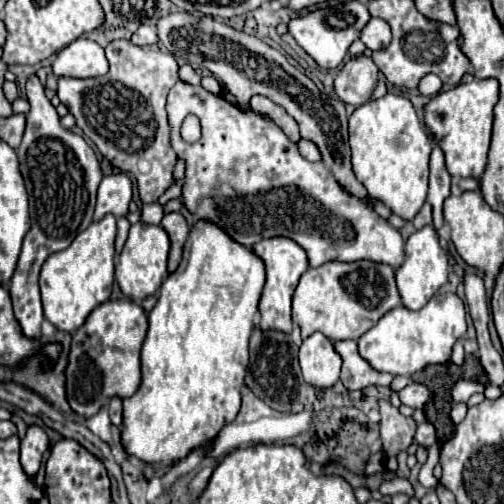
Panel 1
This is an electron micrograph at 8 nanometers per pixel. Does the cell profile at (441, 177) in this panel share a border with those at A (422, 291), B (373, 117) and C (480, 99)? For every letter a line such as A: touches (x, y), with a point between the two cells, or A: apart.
A: touches (434, 229)
B: touches (428, 172)
C: touches (443, 159)

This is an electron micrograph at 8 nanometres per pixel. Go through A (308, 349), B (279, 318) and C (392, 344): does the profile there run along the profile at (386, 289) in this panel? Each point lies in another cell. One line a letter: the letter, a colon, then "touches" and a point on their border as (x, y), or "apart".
A: touches (321, 333)
B: touches (292, 295)
C: touches (379, 320)

